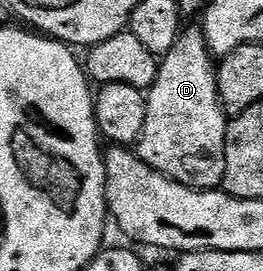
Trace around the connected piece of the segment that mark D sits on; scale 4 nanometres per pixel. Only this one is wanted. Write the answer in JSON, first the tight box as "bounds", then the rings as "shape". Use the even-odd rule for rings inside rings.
{"bounds":[134,26,230,188],"shape":[[[199,26],[192,27],[189,31],[187,28],[174,45],[174,49],[170,49],[170,53],[159,60],[159,65],[156,80],[152,82],[146,95],[146,125],[142,125],[140,140],[134,145],[136,156],[146,161],[146,165],[150,165],[158,173],[187,187],[219,188],[226,173],[226,133],[230,119],[224,114],[224,106],[218,97],[217,64],[204,39],[203,30]]]}

